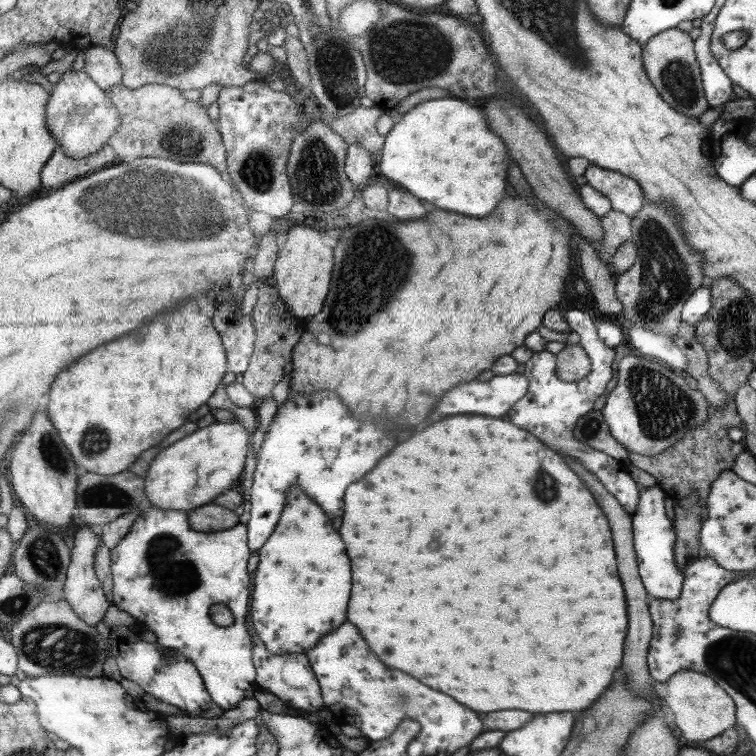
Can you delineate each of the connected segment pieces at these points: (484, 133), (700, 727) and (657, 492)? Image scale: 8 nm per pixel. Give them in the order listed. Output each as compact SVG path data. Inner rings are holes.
M462 99L428 100L406 112L385 136L382 158L377 160L380 172L392 185L438 208L484 218L502 200L508 172L507 144L494 134L484 110Z
M680 670L666 681L666 688L665 703L674 713L674 722L687 741L702 743L736 727L735 702L710 675L696 670Z
M655 484L651 488L640 485L639 508L631 515L632 536L636 560L640 566L640 576L650 599L661 601L676 600L683 590L686 573L679 569L675 559L676 531L666 514L665 502L667 494Z

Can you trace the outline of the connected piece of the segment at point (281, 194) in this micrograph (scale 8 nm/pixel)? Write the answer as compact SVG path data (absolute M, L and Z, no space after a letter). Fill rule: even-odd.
M254 79L241 87L222 87L219 104L219 130L227 149L227 172L249 209L276 218L288 215L294 208L290 188L291 178L286 176L286 164L291 160L291 146L299 136L290 128L298 122L294 100L287 92L276 92L266 80Z

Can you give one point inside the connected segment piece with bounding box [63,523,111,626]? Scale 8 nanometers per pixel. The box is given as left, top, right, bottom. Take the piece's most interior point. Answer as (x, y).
(83, 591)

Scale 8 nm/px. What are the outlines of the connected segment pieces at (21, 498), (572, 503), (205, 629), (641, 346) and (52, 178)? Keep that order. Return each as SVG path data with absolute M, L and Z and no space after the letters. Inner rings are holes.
M40 413L28 430L21 434L20 441L14 445L15 451L12 452L10 460L14 499L26 510L30 510L30 514L33 514L37 521L52 525L52 528L70 524L72 510L76 508L76 502L79 502L76 464L66 447L49 415Z
M448 416L442 422L428 426L424 432L414 434L410 440L398 444L396 450L380 460L380 466L372 470L368 478L348 488L348 510L340 528L344 542L348 542L348 554L352 554L352 570L356 570L356 574L352 574L352 578L356 578L356 586L352 586L352 606L348 606L348 620L360 626L360 632L364 638L368 638L368 646L376 650L378 658L386 666L408 670L408 674L420 678L420 682L428 682L428 686L436 686L436 690L444 690L444 694L452 694L452 698L460 698L464 706L472 706L472 710L480 712L528 710L548 714L564 712L564 708L568 712L586 710L612 684L614 672L622 664L622 646L628 632L624 588L616 570L616 552L608 520L586 484L582 484L582 480L570 470L571 465L566 462L562 454L552 452L538 438L528 434L523 427L516 428L512 422L484 416ZM534 586L538 592L524 592ZM408 632L416 636L390 636Z
M151 507L146 510L145 513L140 513L138 518L134 521L132 528L122 537L114 549L111 550L112 554L112 576L113 576L113 592L112 603L128 612L130 616L133 616L137 622L137 625L142 629L146 628L156 634L156 643L161 647L166 647L184 657L188 658L188 661L192 661L196 665L196 669L203 677L203 681L206 683L207 692L211 695L212 702L215 705L220 706L227 714L232 714L240 703L246 701L244 693L247 690L255 691L258 689L258 671L255 669L254 654L252 652L252 642L250 642L250 636L248 636L248 630L246 630L246 614L248 614L248 602L250 602L250 576L248 576L248 570L246 570L246 564L248 564L248 558L250 558L250 539L247 537L247 525L238 523L234 528L228 528L228 530L218 530L218 532L200 532L192 529L190 518L186 511L178 510L162 510L158 507ZM215 604L226 605L234 616L234 624L229 627L223 627L214 622L211 618L210 608Z
M630 323L628 336L630 336L630 339L627 345L632 349L638 350L642 357L660 361L668 365L669 368L686 374L688 359L678 349L678 346L673 344L673 340L670 337L654 333L654 331L638 326L636 323Z
M106 144L100 152L86 158L72 159L64 155L64 150L59 147L52 153L50 160L43 168L43 187L48 192L61 189L64 185L84 178L88 172L98 172L102 168L110 168L120 162L112 146Z

